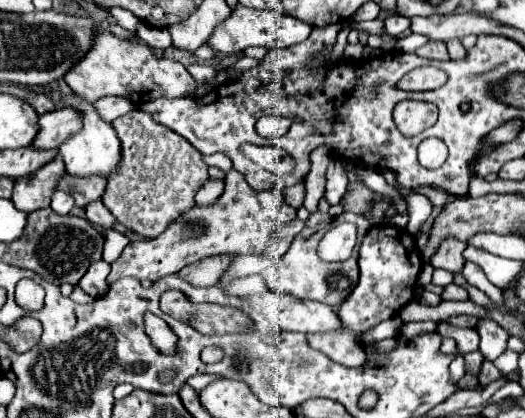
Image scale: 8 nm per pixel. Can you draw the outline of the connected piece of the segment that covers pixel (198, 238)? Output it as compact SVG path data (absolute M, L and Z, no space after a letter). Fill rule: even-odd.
M231 168L225 174L225 190L211 206L193 206L175 218L157 238L131 242L123 254L111 264L109 282L115 282L123 276L133 276L137 280L159 280L167 274L179 272L183 266L199 262L215 254L259 254L277 228L291 222L297 216L297 210L291 208L281 194L257 192L253 190L241 172Z

